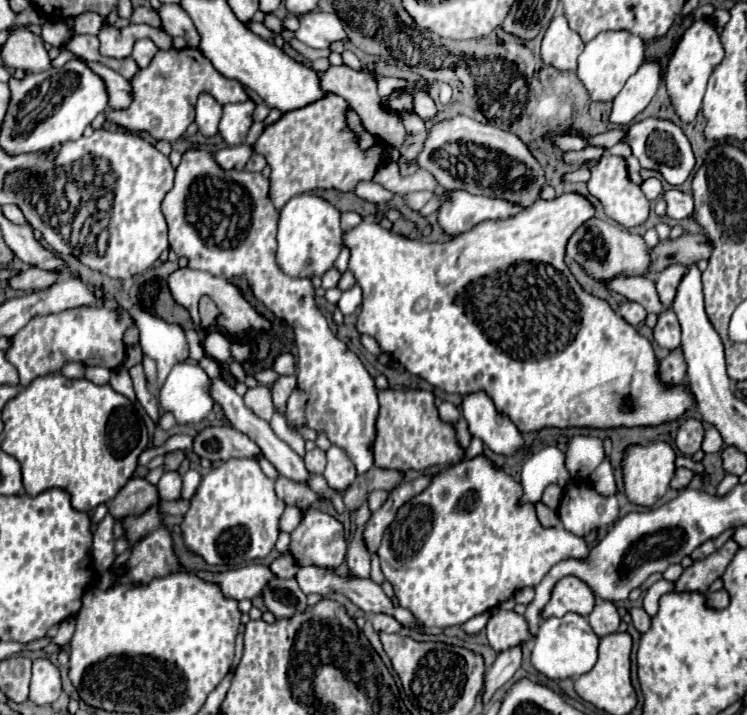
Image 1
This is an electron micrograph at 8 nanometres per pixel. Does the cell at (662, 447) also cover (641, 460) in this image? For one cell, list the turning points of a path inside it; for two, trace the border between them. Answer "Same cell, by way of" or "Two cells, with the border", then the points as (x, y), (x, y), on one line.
Same cell, by way of (650, 453)

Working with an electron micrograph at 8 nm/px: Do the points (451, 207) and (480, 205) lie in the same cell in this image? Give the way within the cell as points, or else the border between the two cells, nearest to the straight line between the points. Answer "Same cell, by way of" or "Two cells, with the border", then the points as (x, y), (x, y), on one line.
Same cell, by way of (465, 208)

